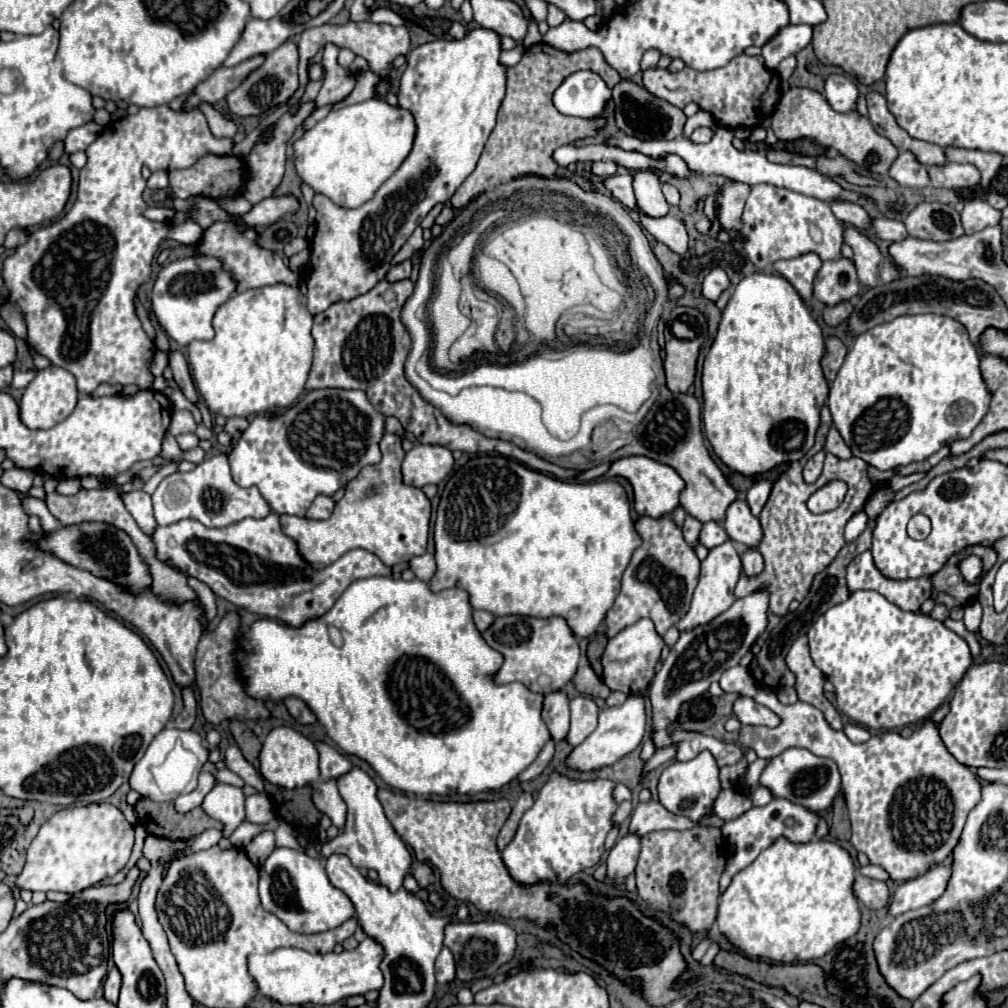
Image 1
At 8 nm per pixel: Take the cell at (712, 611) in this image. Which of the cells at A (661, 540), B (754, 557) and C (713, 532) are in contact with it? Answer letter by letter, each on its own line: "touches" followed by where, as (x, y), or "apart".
A: touches (692, 594)
B: touches (741, 563)
C: touches (719, 544)

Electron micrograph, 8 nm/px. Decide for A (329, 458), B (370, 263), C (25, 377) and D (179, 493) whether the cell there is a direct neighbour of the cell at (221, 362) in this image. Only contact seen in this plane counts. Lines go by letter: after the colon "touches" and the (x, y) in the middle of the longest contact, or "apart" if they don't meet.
A: touches (277, 411)
B: touches (307, 307)
C: apart
D: apart

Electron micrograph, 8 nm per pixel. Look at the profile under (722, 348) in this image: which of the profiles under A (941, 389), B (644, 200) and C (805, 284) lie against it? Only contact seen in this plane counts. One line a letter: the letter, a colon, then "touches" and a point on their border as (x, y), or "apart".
A: touches (828, 394)
B: apart
C: touches (791, 285)

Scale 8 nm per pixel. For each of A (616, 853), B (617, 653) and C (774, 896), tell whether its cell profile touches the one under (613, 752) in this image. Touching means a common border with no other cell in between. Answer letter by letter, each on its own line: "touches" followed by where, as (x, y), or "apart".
A: apart
B: touches (637, 695)
C: apart

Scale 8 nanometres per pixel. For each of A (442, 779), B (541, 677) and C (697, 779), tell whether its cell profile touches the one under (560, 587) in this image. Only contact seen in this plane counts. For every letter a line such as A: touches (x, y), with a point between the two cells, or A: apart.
A: touches (452, 587)
B: touches (544, 617)
C: apart

